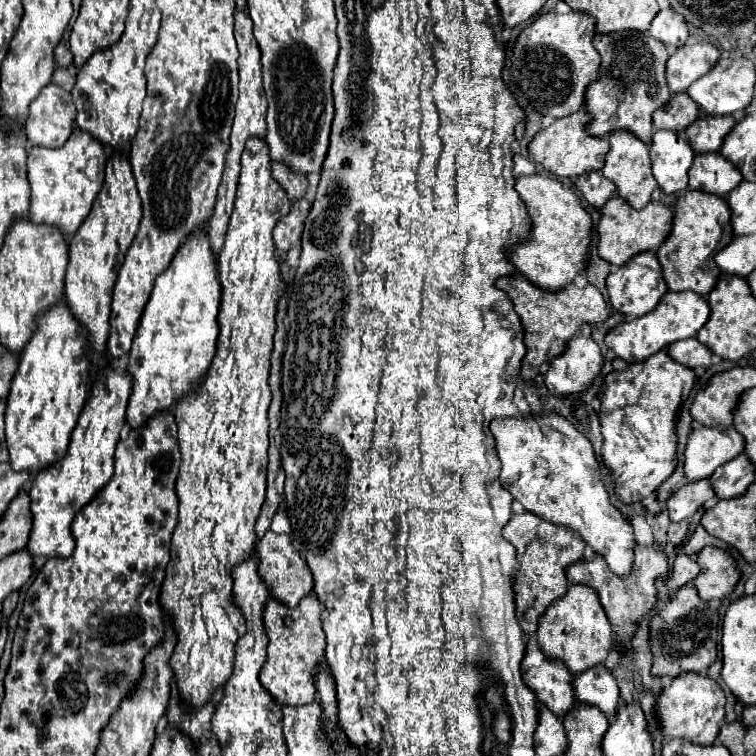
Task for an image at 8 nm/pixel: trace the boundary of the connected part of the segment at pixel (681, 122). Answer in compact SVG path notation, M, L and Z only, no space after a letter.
M674 94L670 98L670 102L666 102L666 106L658 108L652 114L652 124L656 130L674 130L680 132L684 128L688 128L696 118L700 116L700 108L696 106L696 102L686 94Z

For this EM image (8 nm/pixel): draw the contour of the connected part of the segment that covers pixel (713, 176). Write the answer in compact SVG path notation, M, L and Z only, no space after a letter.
M718 152L696 154L688 176L692 190L710 192L716 196L726 196L742 182L740 170L736 170L734 164Z

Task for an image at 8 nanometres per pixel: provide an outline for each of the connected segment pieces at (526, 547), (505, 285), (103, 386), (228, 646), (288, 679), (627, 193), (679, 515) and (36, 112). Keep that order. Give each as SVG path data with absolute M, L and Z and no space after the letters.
M522 512L522 514L512 514L510 522L502 530L504 538L512 542L516 548L516 558L518 558L518 570L514 572L514 602L516 602L516 618L520 628L526 634L536 632L538 626L538 616L560 596L566 594L568 590L568 580L566 580L566 566L572 562L582 560L584 556L584 540L580 538L578 532L566 528L566 526L552 526L552 522L546 522L544 518L532 514L532 512Z
M522 274L514 276L502 276L496 280L496 286L504 290L510 300L514 302L514 310L522 320L524 326L524 344L526 344L526 356L520 366L520 376L524 380L530 380L538 374L538 364L552 360L554 356L562 354L566 342L576 334L582 322L604 322L610 316L610 310L606 302L602 300L602 294L588 284L586 288L578 288L574 284L568 284L562 290L544 290L540 286L534 286L528 282Z
M110 366L100 370L92 386L92 398L86 402L78 426L74 428L66 458L52 468L34 476L30 486L32 498L32 530L26 550L32 558L70 558L74 552L72 520L106 486L114 472L114 450L120 440L120 430L126 420L126 406L132 378L128 372L114 372Z
M250 138L246 142L244 154L242 154L242 172L240 172L240 182L238 182L238 194L236 194L236 204L234 204L234 212L230 218L230 226L226 232L226 242L224 248L218 256L218 280L222 286L222 300L220 300L220 312L218 312L218 324L220 324L220 336L218 336L218 350L212 358L210 370L200 386L200 390L196 394L192 394L190 398L182 398L182 402L178 402L176 406L176 424L178 424L178 442L180 442L180 452L182 452L182 466L180 466L180 474L176 480L176 494L178 494L178 526L172 534L172 548L170 548L170 562L166 568L166 584L162 586L162 608L166 610L170 624L176 632L176 648L172 652L170 658L170 666L174 670L174 678L180 690L180 698L182 704L190 706L190 708L202 708L216 692L218 688L222 688L234 668L234 646L238 642L238 638L242 638L242 634L246 634L246 624L244 618L240 614L240 610L232 604L232 566L236 562L244 562L246 558L252 558L256 552L256 518L262 510L264 504L264 494L266 494L266 464L268 464L268 406L270 406L270 388L268 388L268 372L270 372L270 352L272 352L272 336L276 332L276 302L280 298L280 290L284 290L284 282L280 280L280 266L278 266L278 258L276 258L276 246L272 240L272 230L278 222L280 216L288 214L290 210L290 198L286 194L286 190L270 176L270 154L268 154L268 146L264 140L258 138Z
M316 596L302 598L302 602L296 608L284 606L276 598L268 598L264 606L264 628L270 642L268 642L268 658L260 672L260 682L274 696L278 704L300 706L316 698L312 674L324 660L324 646L326 646L320 614L322 614L322 604L318 602Z
M614 130L614 134L610 134L608 140L610 140L610 152L606 154L606 164L602 168L604 176L616 184L618 194L632 208L644 208L650 202L652 190L658 186L650 170L648 146L640 138L634 138L634 134L630 134L628 130Z
M708 480L684 484L680 490L670 494L670 498L666 502L668 512L670 512L670 520L682 522L682 520L690 518L704 502L708 502L712 498L714 498L714 490Z
M48 84L30 104L26 136L32 146L60 148L74 130L74 102L70 92Z

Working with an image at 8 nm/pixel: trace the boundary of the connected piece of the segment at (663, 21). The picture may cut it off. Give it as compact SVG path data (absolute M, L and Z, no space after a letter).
M660 10L650 26L650 36L658 38L670 48L680 48L688 40L688 24L682 14L674 10Z

